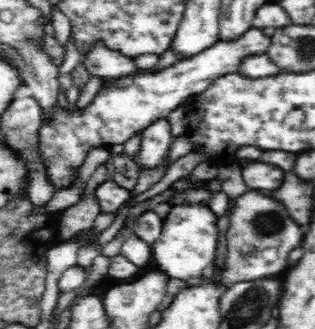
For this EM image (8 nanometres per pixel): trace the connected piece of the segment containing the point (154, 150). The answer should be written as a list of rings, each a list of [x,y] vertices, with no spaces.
[[[167,118],[156,120],[141,133],[140,150],[133,157],[137,167],[142,169],[155,169],[169,150],[172,134]]]

